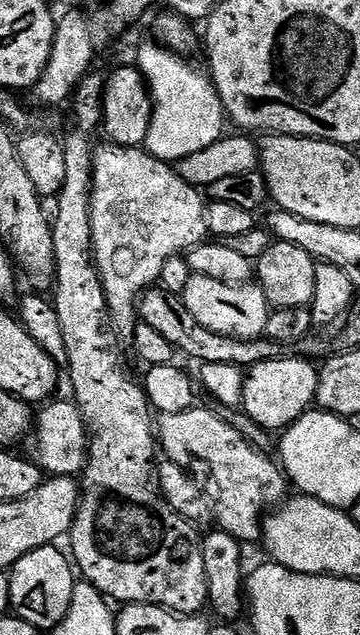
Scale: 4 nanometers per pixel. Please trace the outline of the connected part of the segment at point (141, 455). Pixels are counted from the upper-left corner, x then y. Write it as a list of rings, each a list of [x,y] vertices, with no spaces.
[[[92,72],[76,87],[74,103],[76,102],[77,130],[70,131],[62,138],[66,152],[66,184],[55,199],[56,218],[54,214],[52,222],[56,281],[50,301],[56,308],[58,321],[62,324],[62,337],[66,340],[66,373],[72,381],[72,390],[76,393],[74,401],[88,423],[90,435],[88,463],[82,471],[80,507],[76,510],[76,519],[70,531],[70,558],[75,569],[84,573],[81,574],[83,581],[98,588],[98,592],[113,603],[140,602],[143,606],[163,606],[173,614],[196,616],[203,611],[200,610],[203,606],[209,605],[206,568],[202,560],[202,538],[196,527],[182,520],[182,516],[178,516],[178,512],[170,508],[168,501],[160,497],[160,487],[156,484],[158,426],[154,421],[154,411],[143,385],[137,379],[135,382],[124,367],[124,354],[120,351],[122,342],[112,329],[104,285],[92,253],[92,133],[101,129],[104,120],[105,85],[105,79],[100,79],[96,72]]]

